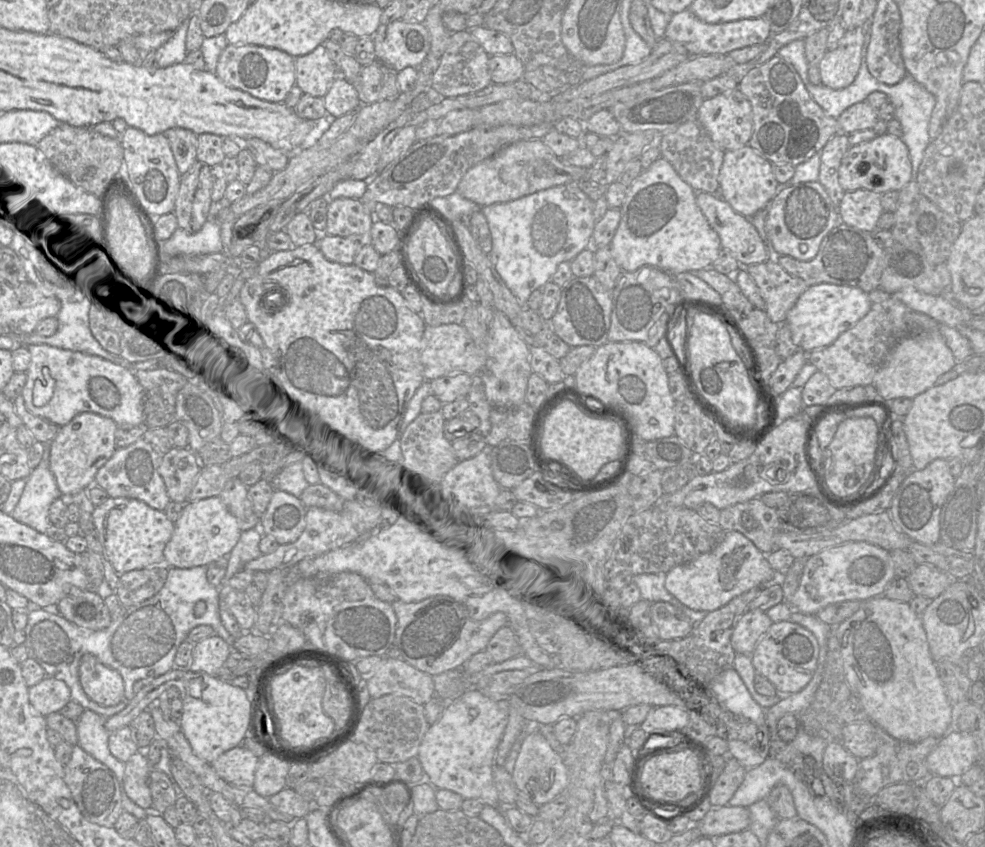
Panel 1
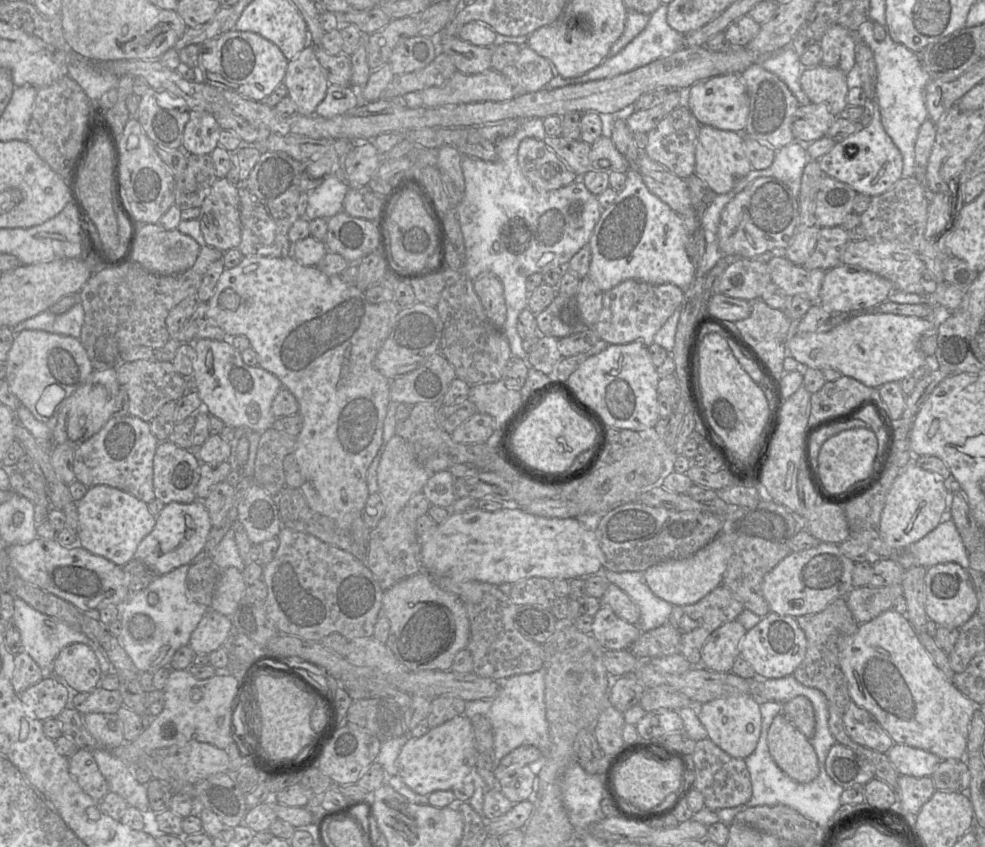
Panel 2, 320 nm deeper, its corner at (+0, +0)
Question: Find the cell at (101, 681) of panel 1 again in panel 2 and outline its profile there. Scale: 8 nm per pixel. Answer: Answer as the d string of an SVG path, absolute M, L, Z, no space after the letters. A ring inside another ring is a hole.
M83 643L63 648L54 660L53 672L54 676L65 679L79 693L93 690L102 679L95 653Z

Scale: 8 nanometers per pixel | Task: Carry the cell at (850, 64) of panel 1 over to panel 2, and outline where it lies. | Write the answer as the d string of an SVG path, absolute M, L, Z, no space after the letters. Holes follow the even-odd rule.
M819 64L802 70L800 86L811 103L826 104L836 117L848 107L847 94L854 80L836 68Z

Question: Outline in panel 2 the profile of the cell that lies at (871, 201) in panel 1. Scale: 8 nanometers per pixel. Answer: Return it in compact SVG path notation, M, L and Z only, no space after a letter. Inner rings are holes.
M824 175L816 194L815 214L821 227L841 226L847 215L854 212L857 192L848 184Z

